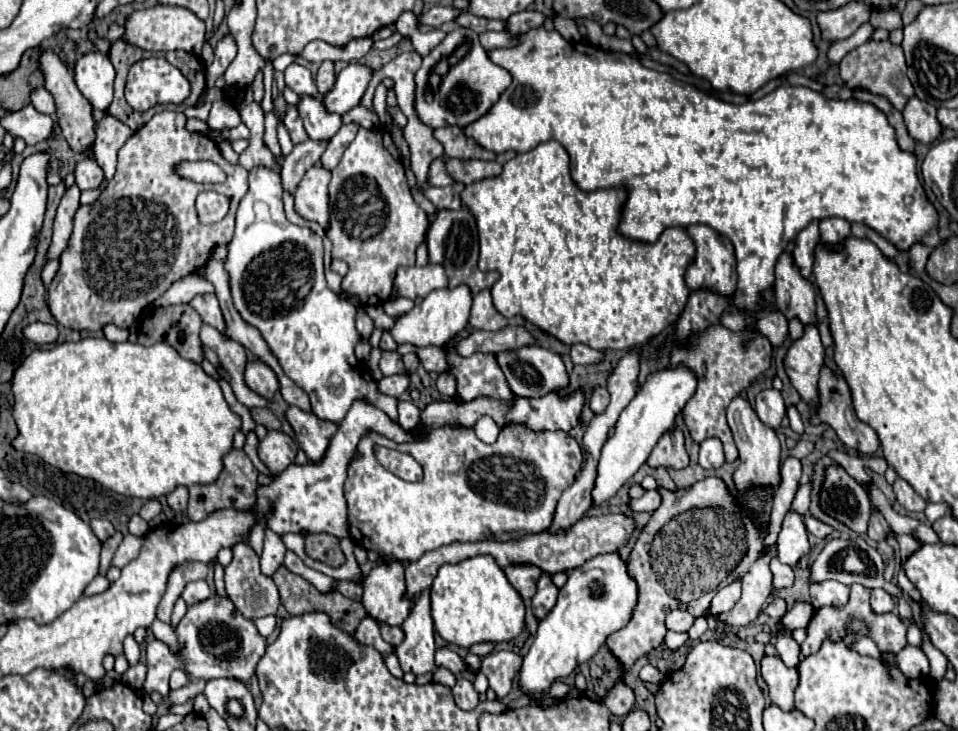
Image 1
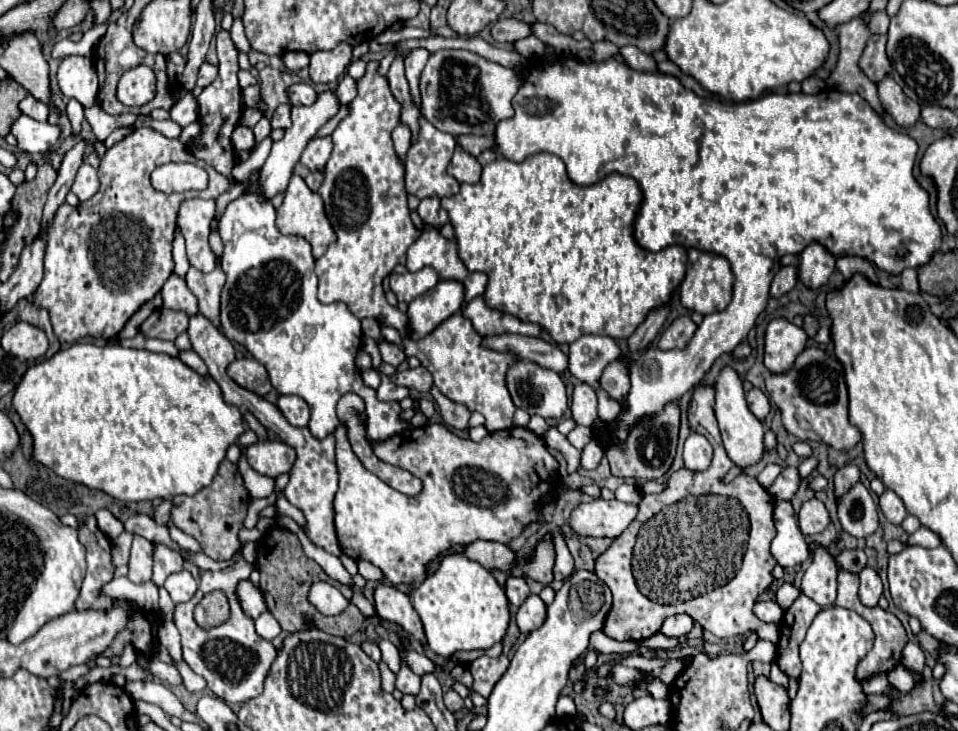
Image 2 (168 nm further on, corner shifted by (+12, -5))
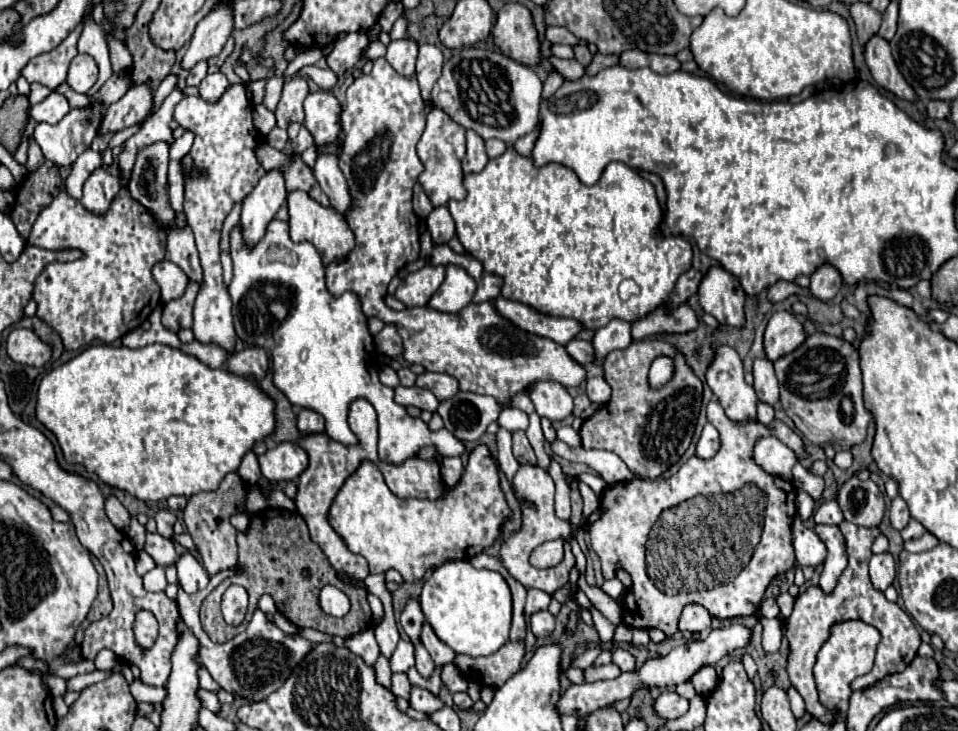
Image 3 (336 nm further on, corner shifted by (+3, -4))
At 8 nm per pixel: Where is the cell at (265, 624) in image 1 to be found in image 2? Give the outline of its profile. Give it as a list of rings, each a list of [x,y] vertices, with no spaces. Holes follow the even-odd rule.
[[[264,611],[258,619],[256,619],[256,633],[264,639],[274,639],[276,635],[280,635],[282,627],[278,625],[278,621],[272,617],[270,611]]]

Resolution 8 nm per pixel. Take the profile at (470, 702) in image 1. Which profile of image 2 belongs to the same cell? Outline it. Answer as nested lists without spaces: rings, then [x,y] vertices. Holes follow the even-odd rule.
[[[452,689],[444,695],[444,703],[446,703],[446,707],[448,707],[452,713],[456,713],[456,711],[460,711],[460,709],[464,707],[464,699],[462,699],[456,691],[452,691]]]

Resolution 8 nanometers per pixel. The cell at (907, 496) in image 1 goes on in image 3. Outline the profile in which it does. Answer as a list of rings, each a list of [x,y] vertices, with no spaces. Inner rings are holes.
[[[897,496],[893,502],[891,502],[891,508],[889,508],[889,518],[891,518],[891,524],[895,530],[903,530],[907,526],[907,522],[911,520],[911,514],[909,514],[909,508],[905,504],[905,500],[901,496]]]

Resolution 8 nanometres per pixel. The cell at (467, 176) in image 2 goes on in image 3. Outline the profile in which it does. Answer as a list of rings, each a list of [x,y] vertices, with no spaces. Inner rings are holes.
[[[469,130],[467,132],[467,154],[463,158],[463,172],[465,174],[477,174],[485,168],[487,164],[487,154],[485,154],[485,146],[483,146],[483,138]]]

